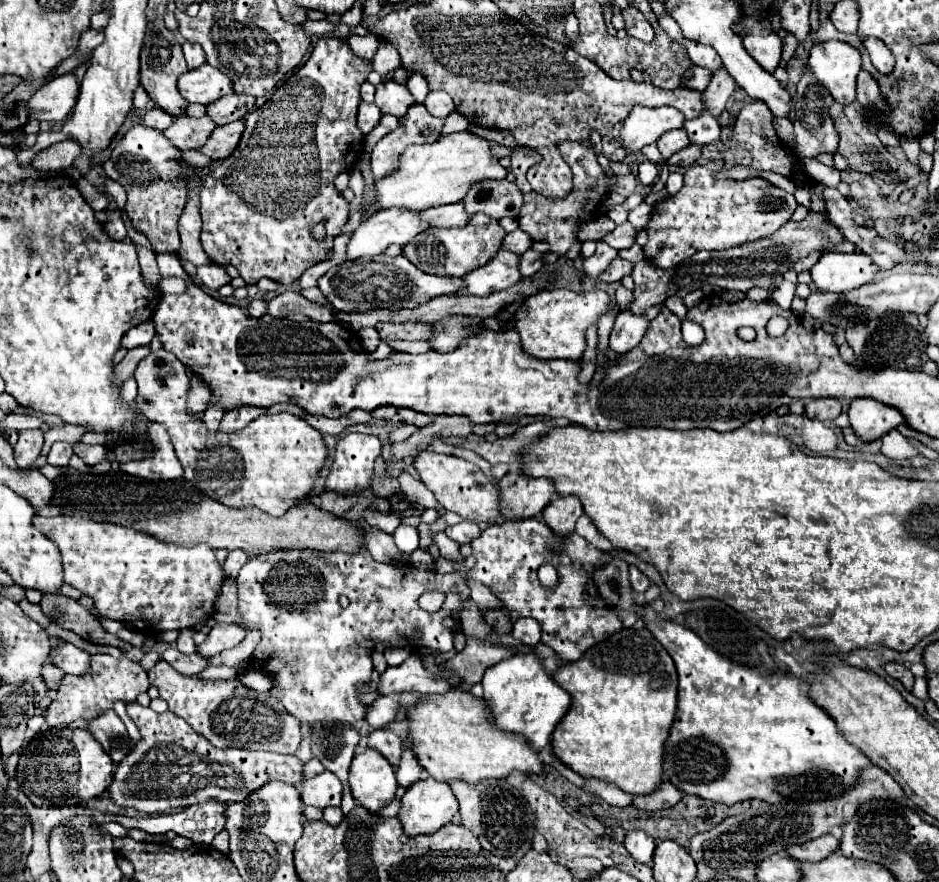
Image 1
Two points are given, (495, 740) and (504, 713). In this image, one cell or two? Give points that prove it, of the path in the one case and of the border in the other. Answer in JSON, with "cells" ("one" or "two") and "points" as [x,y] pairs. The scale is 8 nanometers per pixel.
{"cells":"two","points":[[482,698],[489,704],[492,724],[497,729],[523,737],[524,742],[527,742],[531,749],[539,754]]}

